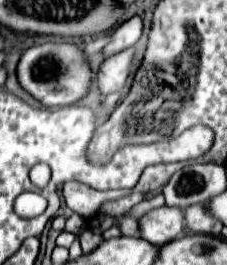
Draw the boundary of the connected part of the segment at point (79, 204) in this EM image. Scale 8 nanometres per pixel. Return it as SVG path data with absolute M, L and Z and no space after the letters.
M68 181L64 183L64 201L66 205L76 211L78 215L82 215L84 219L92 219L100 205L108 199L120 199L124 197L124 191L118 189L118 191L98 191L98 189L92 189L88 185L82 185L82 183L74 183Z

